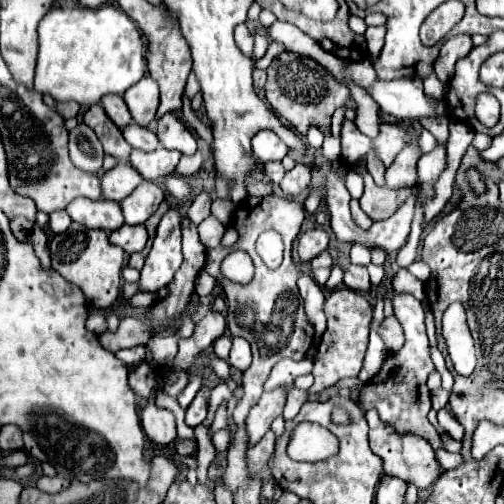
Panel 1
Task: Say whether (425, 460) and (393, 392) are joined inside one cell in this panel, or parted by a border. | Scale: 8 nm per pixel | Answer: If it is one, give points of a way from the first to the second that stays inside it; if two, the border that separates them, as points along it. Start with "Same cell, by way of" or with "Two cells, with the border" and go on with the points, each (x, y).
Two cells, with the border (366, 409), (375, 408), (379, 412), (380, 418), (385, 423), (395, 426), (395, 429), (424, 437), (434, 450)

